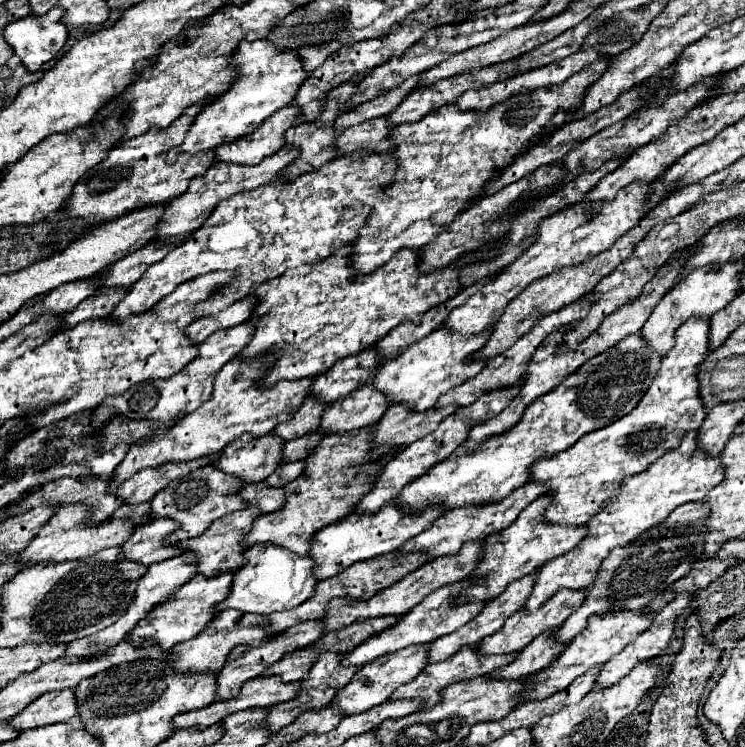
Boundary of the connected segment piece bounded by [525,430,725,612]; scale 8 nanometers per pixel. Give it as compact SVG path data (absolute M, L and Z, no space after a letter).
M699 430L687 432L675 450L665 452L645 472L625 478L619 496L613 498L613 502L607 508L603 508L587 522L589 528L587 536L573 550L561 554L561 558L553 558L553 562L541 566L533 592L525 602L525 608L529 612L541 608L545 600L549 600L553 592L557 592L559 588L573 588L573 590L589 588L601 568L601 562L609 556L609 552L615 546L627 546L639 534L643 534L657 522L663 522L677 506L705 498L713 486L725 480L721 462L711 458L707 452L703 452L697 446L697 434Z

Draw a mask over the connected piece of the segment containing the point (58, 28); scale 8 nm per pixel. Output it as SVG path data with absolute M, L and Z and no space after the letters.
M55 6L53 10L49 10L47 14L43 16L27 16L27 18L21 18L13 24L9 24L5 28L5 40L13 46L15 54L21 58L21 62L27 66L27 70L31 72L37 72L41 70L47 62L55 60L59 50L65 46L65 42L69 40L69 30L65 28L65 24L61 22L61 18L65 16L65 10L61 6Z

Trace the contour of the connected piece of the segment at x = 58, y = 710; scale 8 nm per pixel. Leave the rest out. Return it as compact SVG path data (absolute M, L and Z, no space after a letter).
M73 690L63 692L49 692L35 702L31 702L21 714L9 720L17 730L47 726L47 724L59 724L67 722L77 728L83 726L81 714L77 710L77 698Z

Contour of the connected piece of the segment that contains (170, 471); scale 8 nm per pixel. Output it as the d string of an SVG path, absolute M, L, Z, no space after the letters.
M221 452L211 454L211 456L201 456L201 458L189 460L189 462L169 462L165 466L157 466L157 470L141 470L141 474L133 474L133 478L125 480L119 486L117 494L121 494L121 498L125 498L127 504L147 502L169 482L173 482L201 466L215 462L219 458L219 454Z

